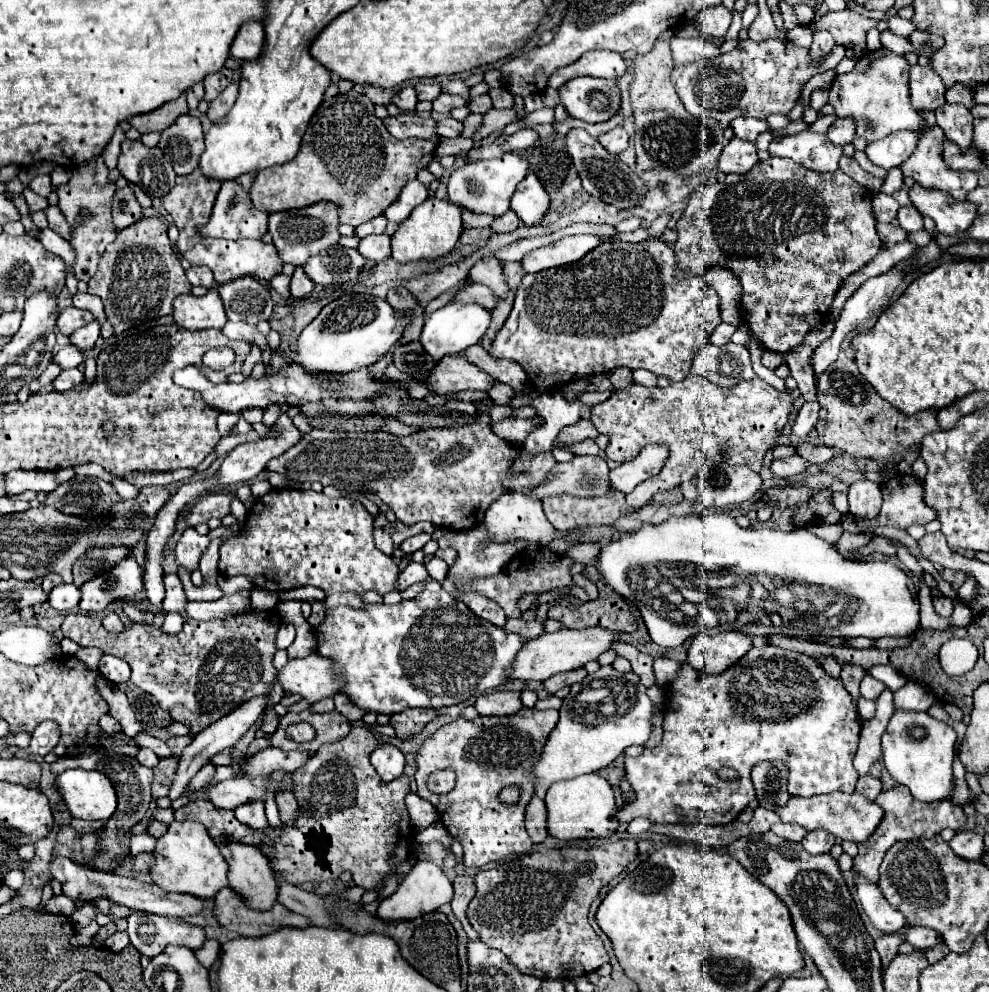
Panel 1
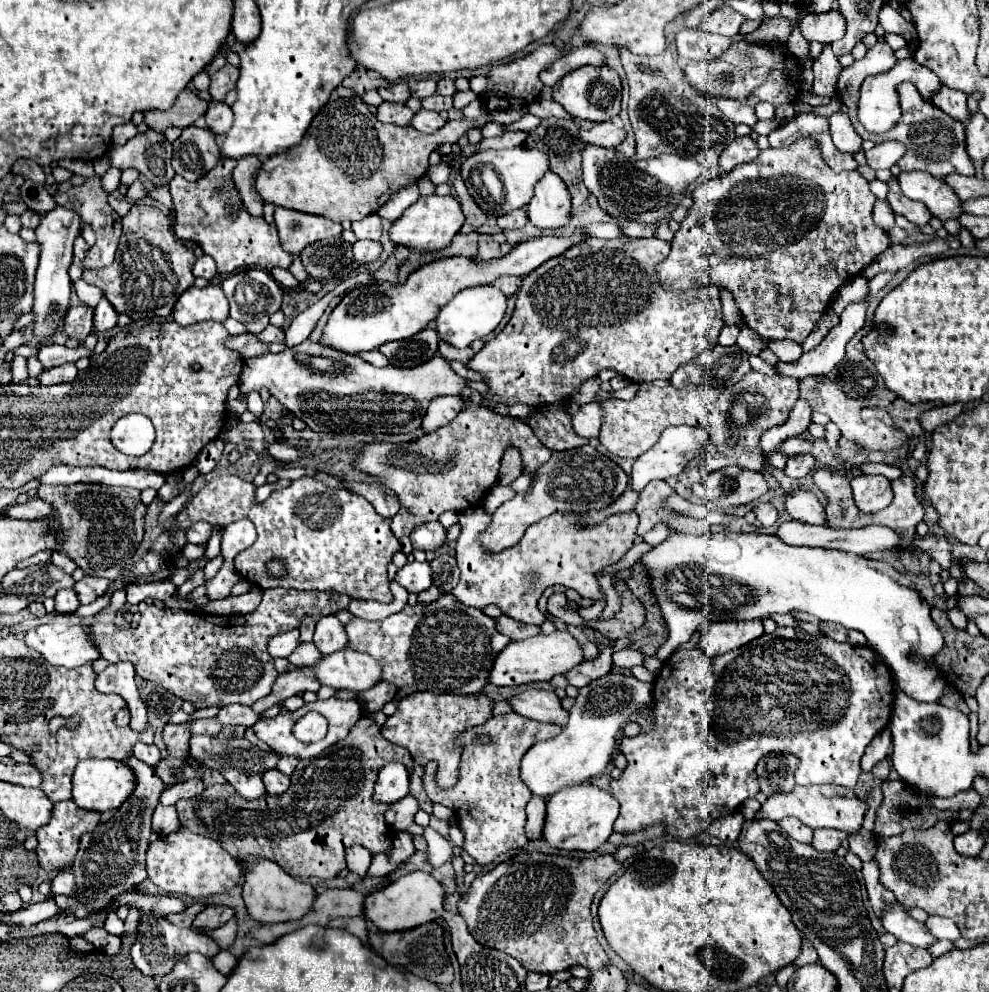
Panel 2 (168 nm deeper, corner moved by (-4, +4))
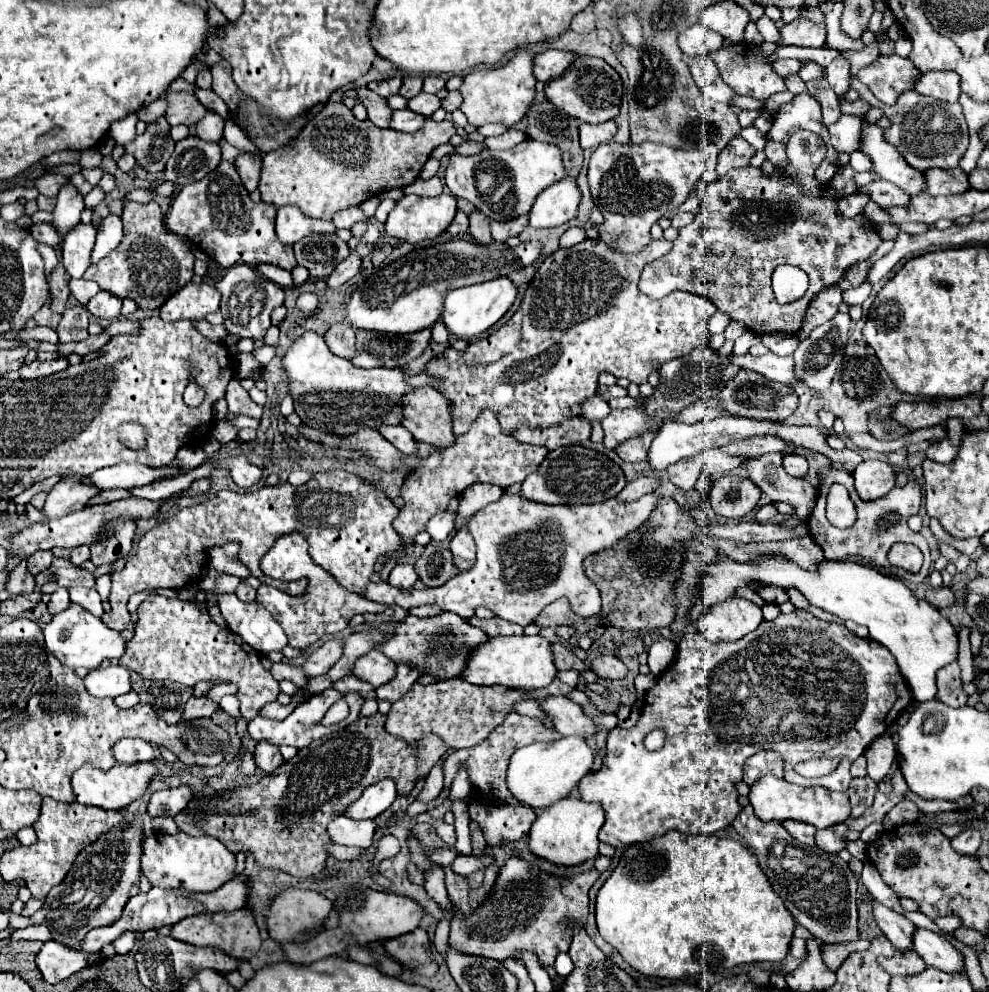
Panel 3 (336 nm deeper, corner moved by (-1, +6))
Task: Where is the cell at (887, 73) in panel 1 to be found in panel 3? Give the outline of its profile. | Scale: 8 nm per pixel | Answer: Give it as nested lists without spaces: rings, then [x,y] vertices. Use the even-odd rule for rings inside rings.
[[[873,40],[869,46],[861,50],[845,50],[843,56],[851,66],[851,88],[859,92],[859,100],[865,100],[871,108],[881,108],[883,114],[889,118],[891,128],[885,130],[883,134],[887,142],[899,150],[899,154],[905,158],[909,166],[925,172],[929,168],[955,168],[959,164],[959,160],[963,158],[969,146],[967,122],[963,118],[959,102],[947,104],[947,102],[939,102],[935,98],[917,94],[915,90],[905,90],[895,106],[885,106],[879,100],[875,100],[875,96],[867,90],[867,86],[861,84],[855,76],[857,70],[870,65],[879,56],[879,42]]]

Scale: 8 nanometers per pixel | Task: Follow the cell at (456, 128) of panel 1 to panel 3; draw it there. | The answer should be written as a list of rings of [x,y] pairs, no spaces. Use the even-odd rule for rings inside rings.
[[[395,110],[393,118],[391,118],[391,128],[393,130],[403,130],[403,132],[417,132],[423,122],[427,122],[425,116],[411,112],[411,110]]]

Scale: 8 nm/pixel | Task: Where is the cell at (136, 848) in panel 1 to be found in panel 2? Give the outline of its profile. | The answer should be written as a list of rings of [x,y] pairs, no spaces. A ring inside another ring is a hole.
[[[158,803],[152,815],[152,830],[164,836],[176,831],[180,825],[175,806],[164,806]]]

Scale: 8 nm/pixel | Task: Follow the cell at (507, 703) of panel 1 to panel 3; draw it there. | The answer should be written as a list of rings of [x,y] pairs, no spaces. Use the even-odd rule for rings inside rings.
[[[545,696],[541,700],[541,708],[563,736],[577,734],[589,738],[597,734],[593,722],[583,714],[581,706],[565,696]]]

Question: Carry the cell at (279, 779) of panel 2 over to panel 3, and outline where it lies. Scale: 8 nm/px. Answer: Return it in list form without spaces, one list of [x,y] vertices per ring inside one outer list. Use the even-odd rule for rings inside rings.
[[[269,742],[257,744],[257,748],[255,748],[255,764],[257,764],[257,768],[265,776],[275,774],[275,770],[283,764],[283,758],[279,754],[279,748],[273,746],[273,744],[269,744]]]

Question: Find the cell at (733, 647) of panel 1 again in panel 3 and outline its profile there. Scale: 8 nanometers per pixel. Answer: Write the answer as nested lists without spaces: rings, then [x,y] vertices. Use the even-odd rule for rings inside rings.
[[[731,598],[707,608],[697,622],[697,630],[713,644],[735,642],[753,632],[763,622],[761,608],[743,598]]]

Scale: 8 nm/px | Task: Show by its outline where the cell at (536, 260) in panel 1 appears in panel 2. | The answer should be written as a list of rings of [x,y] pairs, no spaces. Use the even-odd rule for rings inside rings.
[[[540,236],[528,242],[522,242],[514,246],[506,256],[500,256],[488,262],[478,258],[466,258],[466,256],[450,256],[416,268],[402,284],[392,286],[390,282],[382,282],[382,284],[372,282],[372,284],[360,286],[348,292],[330,314],[330,320],[322,334],[322,344],[348,354],[356,354],[356,352],[376,350],[380,348],[380,344],[386,344],[392,340],[410,338],[422,332],[438,316],[440,308],[458,290],[464,290],[468,286],[492,284],[496,278],[506,274],[526,276],[532,270],[536,270],[540,264],[550,260],[552,256],[558,256],[560,252],[568,250],[570,246],[572,246],[570,238]]]

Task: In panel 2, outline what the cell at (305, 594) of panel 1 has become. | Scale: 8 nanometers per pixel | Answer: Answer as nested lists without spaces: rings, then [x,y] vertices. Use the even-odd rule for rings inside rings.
[[[268,588],[264,590],[260,606],[252,614],[230,616],[222,626],[178,606],[158,608],[154,604],[142,602],[138,626],[118,630],[114,626],[114,594],[112,604],[100,614],[96,614],[96,624],[92,624],[92,636],[100,640],[100,652],[110,664],[132,662],[138,676],[162,684],[182,700],[190,700],[198,710],[214,704],[252,706],[256,700],[272,692],[272,684],[276,680],[274,660],[272,656],[268,656],[266,642],[280,632],[300,628],[304,618],[320,620],[322,616],[348,610],[350,602],[352,598],[338,592]]]

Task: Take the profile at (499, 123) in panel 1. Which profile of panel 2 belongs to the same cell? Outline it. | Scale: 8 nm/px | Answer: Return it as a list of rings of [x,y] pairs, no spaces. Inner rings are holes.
[[[358,96],[336,98],[336,100],[330,100],[318,112],[318,116],[312,120],[310,128],[306,130],[302,142],[296,148],[284,150],[264,160],[262,168],[258,170],[256,190],[264,202],[270,202],[274,206],[298,210],[304,214],[326,216],[332,222],[344,222],[344,220],[354,222],[354,220],[374,214],[400,188],[416,184],[426,174],[428,156],[438,146],[446,142],[454,144],[464,132],[468,132],[474,126],[484,126],[486,122],[488,122],[488,116],[480,116],[476,120],[466,118],[462,122],[448,120],[440,130],[432,134],[424,134],[412,126],[396,126],[396,124],[378,122],[376,116],[368,110],[368,106]]]

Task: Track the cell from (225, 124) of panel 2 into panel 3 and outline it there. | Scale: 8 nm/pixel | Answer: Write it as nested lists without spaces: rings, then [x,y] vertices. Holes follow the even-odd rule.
[[[207,112],[199,122],[197,122],[197,136],[207,142],[219,142],[223,138],[223,124],[225,120],[217,112]]]

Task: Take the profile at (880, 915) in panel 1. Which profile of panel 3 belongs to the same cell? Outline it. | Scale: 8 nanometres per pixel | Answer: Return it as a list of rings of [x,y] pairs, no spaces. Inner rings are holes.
[[[915,928],[913,950],[925,960],[927,966],[935,966],[943,972],[959,972],[963,966],[961,952],[941,934],[927,928]]]

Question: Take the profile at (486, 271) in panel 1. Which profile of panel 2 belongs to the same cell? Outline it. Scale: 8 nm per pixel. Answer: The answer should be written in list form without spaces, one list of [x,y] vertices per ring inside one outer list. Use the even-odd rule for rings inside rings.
[[[480,234],[478,238],[478,256],[480,260],[492,260],[500,254],[500,244],[490,236],[490,234]]]

